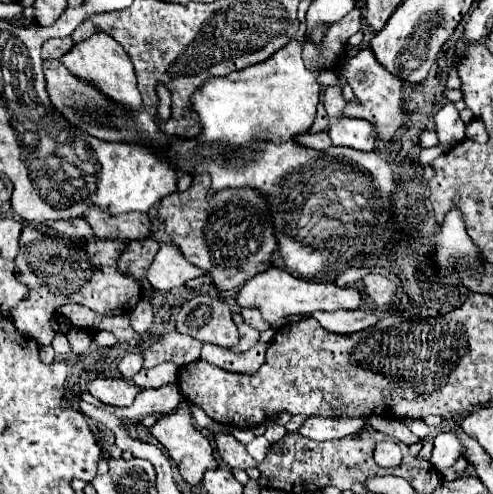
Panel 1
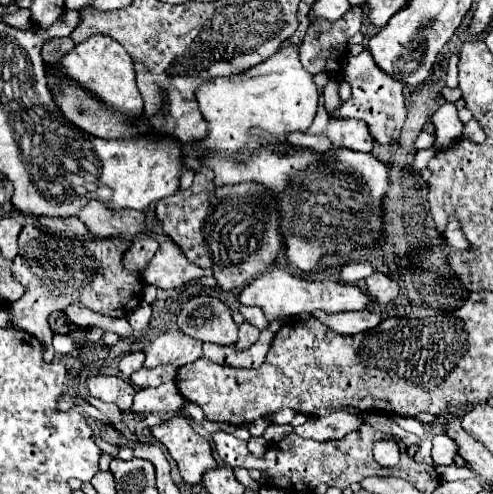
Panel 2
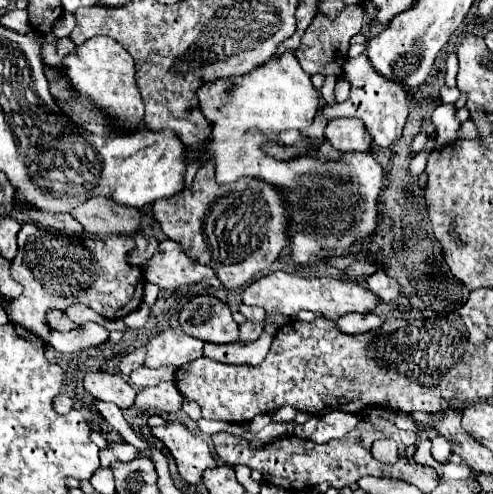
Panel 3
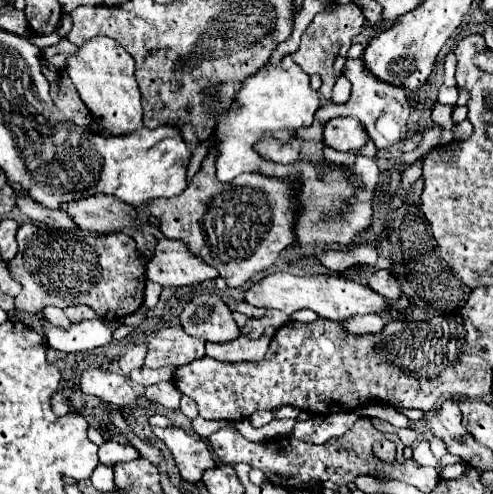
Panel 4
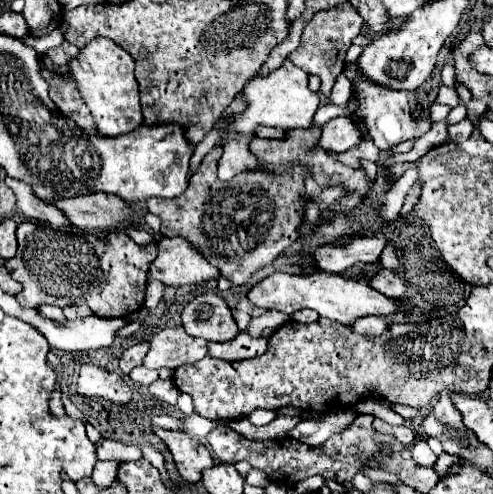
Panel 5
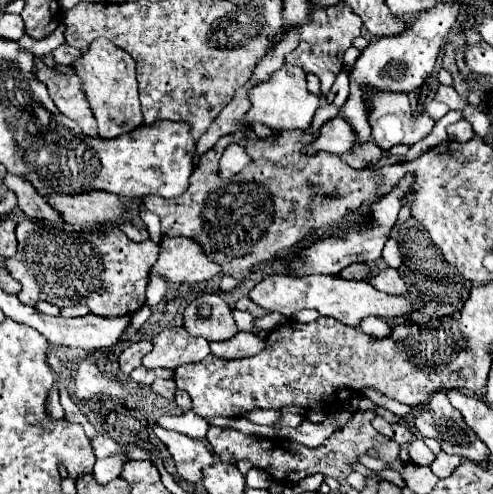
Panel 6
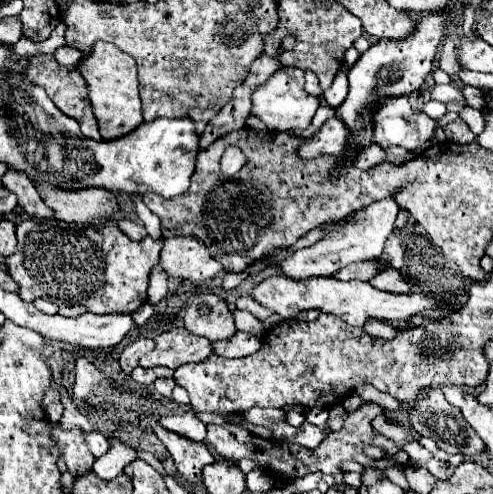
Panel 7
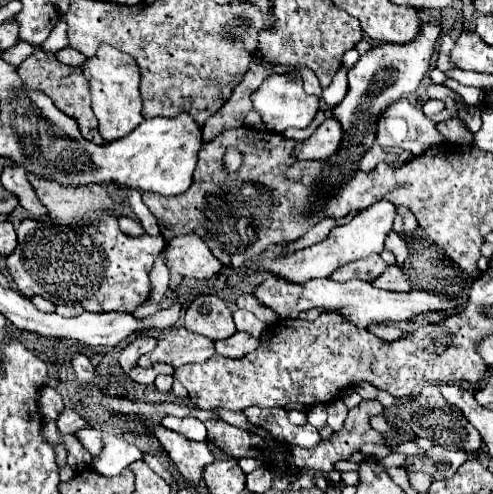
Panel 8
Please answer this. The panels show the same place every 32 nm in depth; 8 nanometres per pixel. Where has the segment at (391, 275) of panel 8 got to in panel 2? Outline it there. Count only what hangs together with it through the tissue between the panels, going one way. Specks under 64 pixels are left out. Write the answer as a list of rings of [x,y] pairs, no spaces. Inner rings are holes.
[[[374,272],[372,276],[366,278],[366,290],[378,304],[388,304],[400,292],[398,282],[394,282],[392,278],[388,278],[382,272]]]

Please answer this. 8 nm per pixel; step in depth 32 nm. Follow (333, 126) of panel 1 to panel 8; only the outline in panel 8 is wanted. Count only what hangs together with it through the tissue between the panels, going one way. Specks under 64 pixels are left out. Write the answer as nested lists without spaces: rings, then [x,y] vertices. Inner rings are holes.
[[[328,118],[324,120],[324,124],[320,124],[320,128],[316,128],[316,132],[308,140],[296,144],[292,156],[298,160],[322,160],[332,156],[332,152],[340,148],[340,142],[342,128],[336,118]]]

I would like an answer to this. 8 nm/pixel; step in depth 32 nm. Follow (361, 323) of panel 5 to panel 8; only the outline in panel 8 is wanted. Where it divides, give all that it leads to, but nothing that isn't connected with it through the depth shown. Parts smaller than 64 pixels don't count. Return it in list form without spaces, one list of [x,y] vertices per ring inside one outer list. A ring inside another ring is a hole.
[[[372,324],[368,326],[368,330],[372,334],[376,334],[378,338],[386,340],[386,342],[392,342],[392,340],[400,340],[404,338],[408,332],[404,330],[404,324]]]

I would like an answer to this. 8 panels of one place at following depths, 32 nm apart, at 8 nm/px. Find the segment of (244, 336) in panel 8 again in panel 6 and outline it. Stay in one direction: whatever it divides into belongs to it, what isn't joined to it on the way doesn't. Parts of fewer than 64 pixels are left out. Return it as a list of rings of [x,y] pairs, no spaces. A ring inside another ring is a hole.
[[[238,332],[234,338],[224,342],[212,342],[210,344],[212,354],[226,360],[238,360],[258,354],[264,348],[264,338],[250,334],[250,332]]]

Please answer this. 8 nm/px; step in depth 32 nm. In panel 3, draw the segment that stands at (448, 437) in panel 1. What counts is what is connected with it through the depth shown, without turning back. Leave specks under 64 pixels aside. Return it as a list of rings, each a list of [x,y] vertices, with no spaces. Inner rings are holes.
[[[434,436],[432,438],[432,454],[438,462],[444,462],[452,452],[450,452],[450,446],[446,444],[446,440],[442,436]]]

